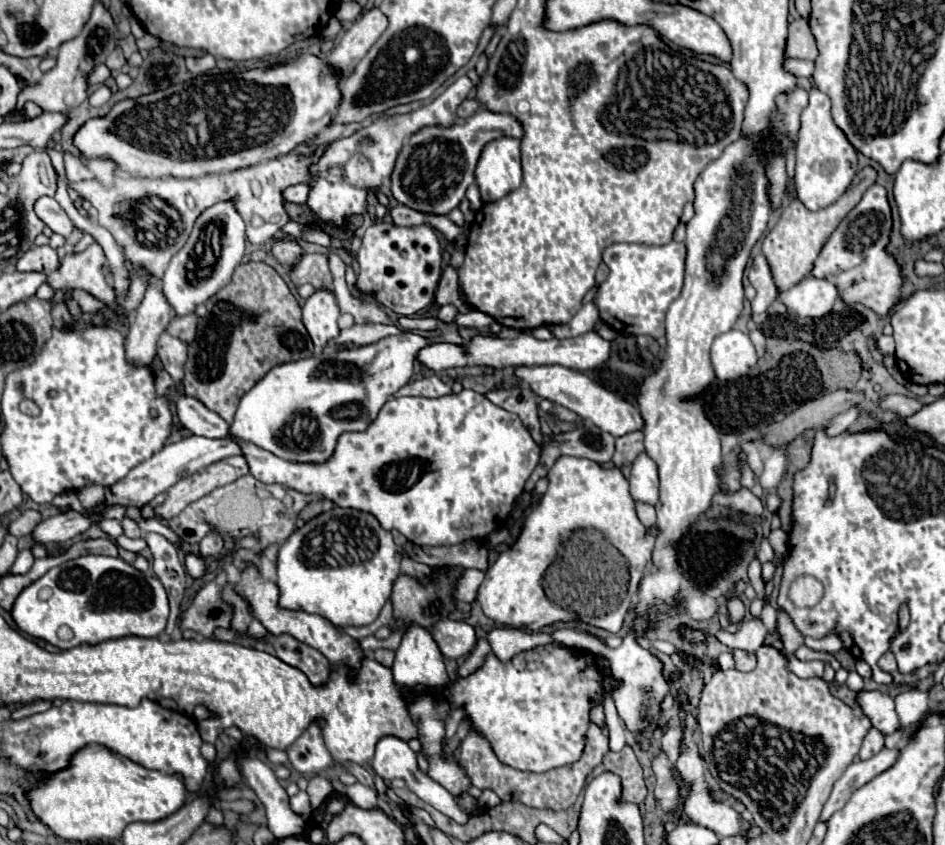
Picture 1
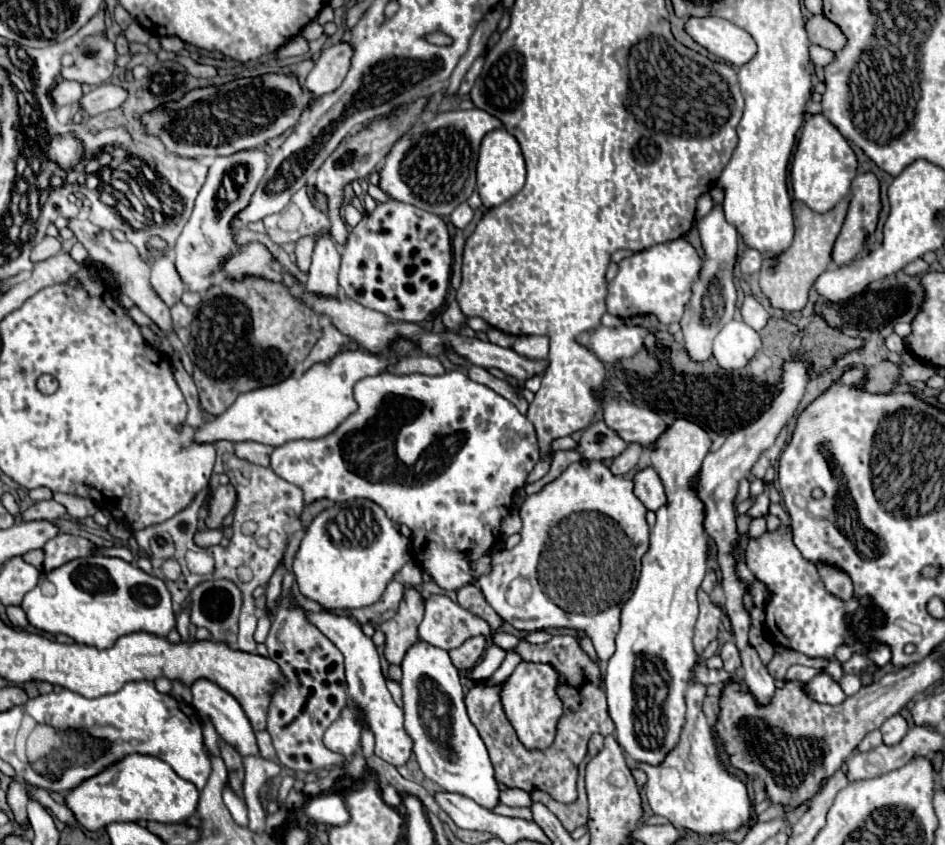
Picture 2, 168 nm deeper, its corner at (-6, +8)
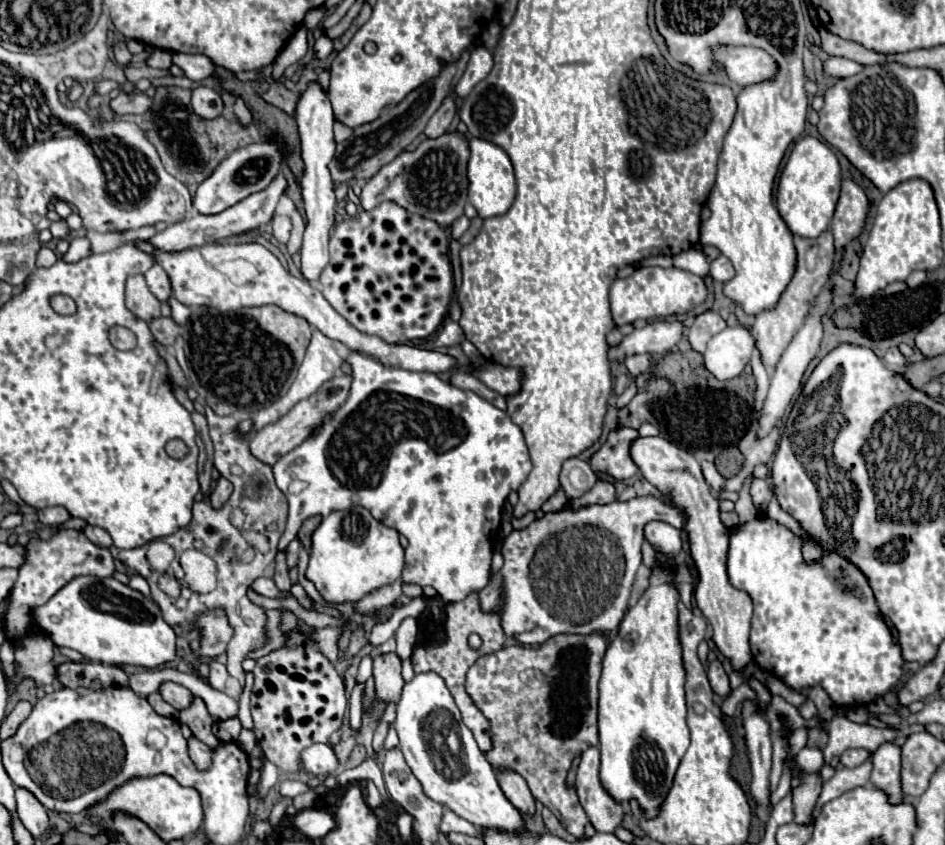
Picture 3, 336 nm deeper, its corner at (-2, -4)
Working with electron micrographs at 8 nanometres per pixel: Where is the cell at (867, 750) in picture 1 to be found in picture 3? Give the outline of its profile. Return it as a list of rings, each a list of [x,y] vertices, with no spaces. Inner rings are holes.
[[[851,748],[851,750],[845,750],[841,754],[841,764],[847,766],[847,768],[853,768],[853,766],[863,764],[867,760],[867,756],[869,756],[867,750],[863,750],[863,748]]]

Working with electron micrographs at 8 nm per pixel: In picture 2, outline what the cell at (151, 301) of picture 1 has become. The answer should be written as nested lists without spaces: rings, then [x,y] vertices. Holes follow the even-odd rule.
[[[169,256],[159,258],[151,264],[151,288],[159,294],[159,298],[171,308],[175,302],[181,300],[185,292],[185,284],[181,282],[173,260]]]

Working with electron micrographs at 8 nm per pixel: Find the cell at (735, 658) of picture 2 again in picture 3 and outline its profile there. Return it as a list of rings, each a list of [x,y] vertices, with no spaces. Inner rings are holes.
[[[713,660],[711,664],[709,664],[709,668],[707,668],[707,676],[709,676],[709,682],[711,682],[711,688],[713,688],[713,692],[715,694],[719,694],[719,696],[729,696],[729,678],[727,678],[727,674],[725,674],[725,670],[723,670],[723,666],[721,666],[721,662],[719,660]]]

